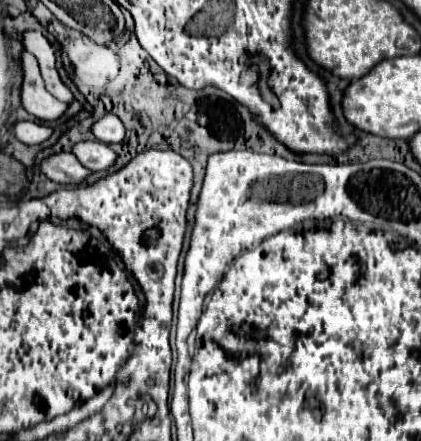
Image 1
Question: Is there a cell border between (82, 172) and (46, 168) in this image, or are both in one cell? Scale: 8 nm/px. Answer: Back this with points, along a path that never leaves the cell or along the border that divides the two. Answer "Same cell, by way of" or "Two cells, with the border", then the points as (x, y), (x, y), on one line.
Same cell, by way of (66, 168)

